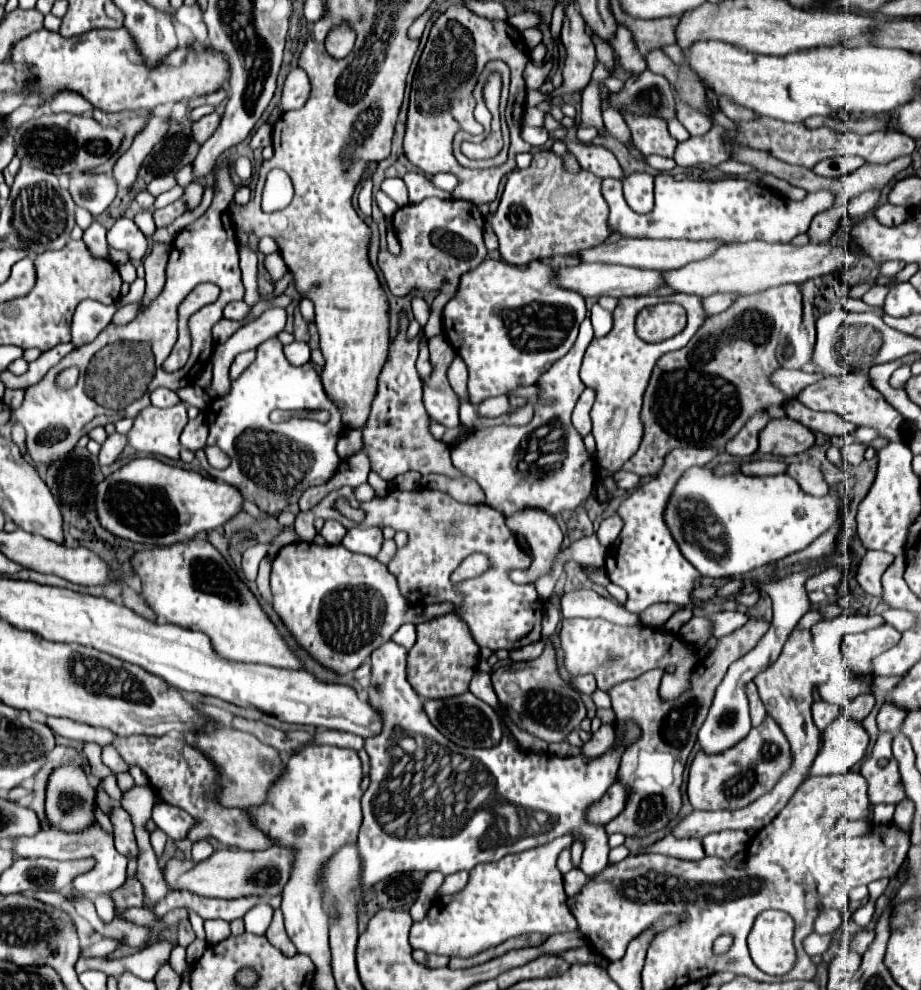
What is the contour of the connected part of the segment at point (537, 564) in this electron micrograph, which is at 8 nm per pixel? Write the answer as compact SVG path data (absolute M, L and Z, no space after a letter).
M524 510L506 518L506 524L514 534L524 534L532 548L532 566L526 570L526 582L550 574L564 540L558 522L546 512Z

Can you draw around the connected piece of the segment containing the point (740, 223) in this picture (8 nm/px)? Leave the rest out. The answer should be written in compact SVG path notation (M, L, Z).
M658 174L654 178L654 210L650 214L636 214L626 204L622 194L622 182L604 178L602 180L602 194L610 206L610 226L614 232L622 232L630 238L686 238L686 240L712 240L718 238L726 244L732 242L748 242L748 240L764 240L764 242L790 242L794 236L806 232L810 228L810 222L816 214L826 212L830 206L834 206L836 196L830 190L820 190L814 194L808 194L802 202L792 202L788 198L782 198L780 194L772 194L770 188L760 186L756 182L750 182L746 178L722 178L716 182L696 182L696 180L674 180L670 174Z

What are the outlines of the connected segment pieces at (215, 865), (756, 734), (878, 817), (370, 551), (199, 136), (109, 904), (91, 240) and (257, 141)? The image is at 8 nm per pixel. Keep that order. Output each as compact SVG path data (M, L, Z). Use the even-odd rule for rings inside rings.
M272 846L262 852L246 850L218 850L204 862L170 860L164 872L164 880L170 888L190 890L208 898L240 898L240 896L278 896L282 894L286 880L294 866L294 848Z
M768 716L764 724L752 728L750 734L734 748L714 756L708 756L704 752L696 754L690 766L688 798L696 810L720 810L720 804L728 804L730 810L738 810L764 796L768 788L774 788L784 772L790 770L790 764L790 742L786 740L780 726Z
M880 804L874 808L872 822L874 824L888 824L888 822L892 822L892 816L894 816L894 806L892 804Z
M378 526L350 528L342 540L342 546L348 548L350 552L358 552L358 554L376 558L382 546L382 530Z
M212 112L212 114L196 120L196 122L192 124L192 134L194 134L194 138L196 138L200 144L206 142L206 140L212 136L212 132L218 128L220 120L222 120L222 118L220 118L218 112Z
M96 896L94 904L96 904L96 910L98 910L98 916L104 922L110 922L114 918L114 900L110 896Z
M94 220L92 226L84 232L84 242L86 246L90 248L90 252L96 256L96 258L104 258L108 260L108 242L106 242L106 228Z
M262 124L262 126L258 128L258 132L252 136L250 146L252 146L252 148L264 148L264 146L268 146L268 144L272 144L272 126L270 126L270 124Z

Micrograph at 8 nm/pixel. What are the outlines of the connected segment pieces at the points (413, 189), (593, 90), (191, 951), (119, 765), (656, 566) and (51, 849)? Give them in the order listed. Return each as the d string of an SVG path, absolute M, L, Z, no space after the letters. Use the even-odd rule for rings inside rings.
M408 172L404 176L404 182L408 186L408 192L410 192L410 202L420 202L428 196L436 196L440 199L450 199L450 192L444 191L440 188L436 188L428 178L416 174L416 172Z
M596 62L596 68L592 72L592 80L582 92L580 120L588 126L594 124L598 128L598 132L602 132L602 128L604 128L604 122L602 122L602 88L604 88L606 78L610 78L610 70L602 62Z
M196 938L190 946L188 946L188 964L194 964L194 960L198 960L198 956L202 956L202 952L208 948L206 940Z
M104 746L104 748L102 748L102 762L104 762L114 774L128 770L128 766L122 762L120 754L118 754L112 746Z
M712 448L672 450L666 456L660 474L650 482L642 484L618 508L618 514L624 520L624 528L618 540L608 550L610 556L606 558L606 574L610 582L622 586L628 592L626 608L630 612L642 614L652 604L672 602L680 606L676 616L682 622L688 622L692 618L692 610L694 610L692 592L700 588L702 574L682 556L682 552L678 552L678 544L674 544L674 538L670 536L670 528L666 528L664 512L670 500L670 492L674 492L674 484L678 484L682 472L686 472L686 468L692 466L706 466L714 458L714 454L716 452Z
M100 824L88 828L86 832L60 832L56 828L48 828L46 832L38 832L36 836L22 836L18 840L12 840L14 844L14 856L16 858L52 858L52 860L82 860L94 856L96 866L90 872L84 872L82 876L76 876L72 886L80 894L112 894L126 882L126 856L122 856L112 842L112 836L100 828Z

